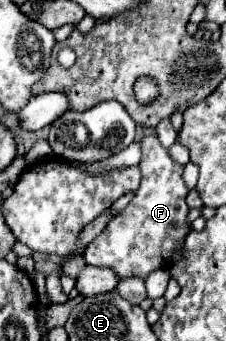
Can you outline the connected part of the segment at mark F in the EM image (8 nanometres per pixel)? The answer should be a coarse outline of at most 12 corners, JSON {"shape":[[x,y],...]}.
{"shape":[[156,136],[142,182],[84,250],[118,278],[168,268],[182,246],[186,186]]}

